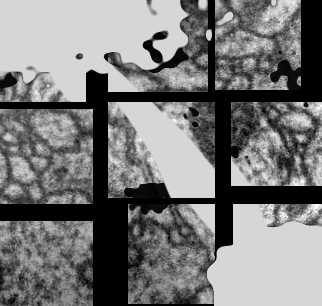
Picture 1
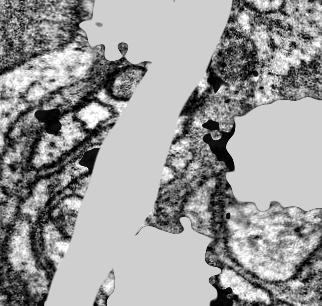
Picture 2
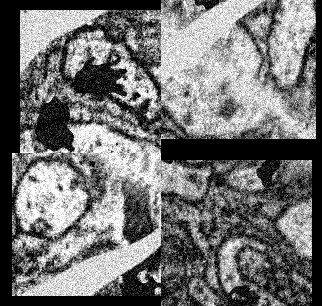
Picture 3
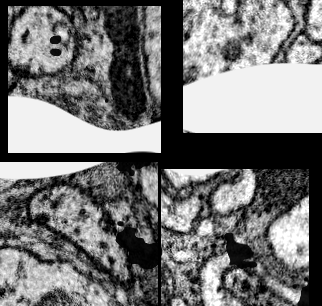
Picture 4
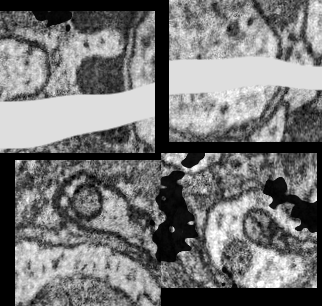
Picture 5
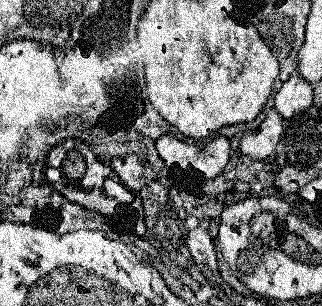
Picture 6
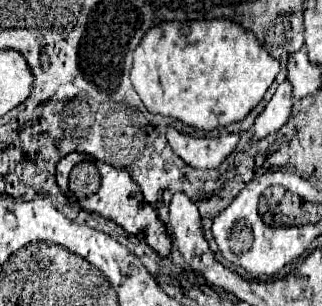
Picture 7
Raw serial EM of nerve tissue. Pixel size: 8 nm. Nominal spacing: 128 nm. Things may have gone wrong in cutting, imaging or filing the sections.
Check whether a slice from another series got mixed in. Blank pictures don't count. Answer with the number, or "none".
1

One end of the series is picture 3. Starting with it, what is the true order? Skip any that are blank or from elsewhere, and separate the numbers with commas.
3, 4, 6, 5, 7, 2

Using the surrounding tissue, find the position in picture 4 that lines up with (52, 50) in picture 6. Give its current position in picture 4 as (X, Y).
(67, 25)

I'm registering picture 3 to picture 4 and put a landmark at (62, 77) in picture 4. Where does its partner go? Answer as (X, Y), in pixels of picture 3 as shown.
(64, 235)

